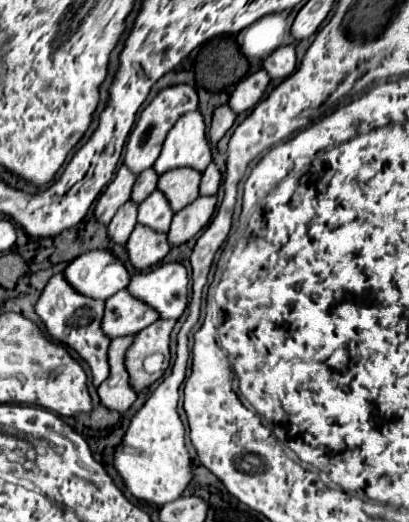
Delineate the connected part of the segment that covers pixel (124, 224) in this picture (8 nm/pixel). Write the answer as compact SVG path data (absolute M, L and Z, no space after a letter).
M128 200L118 212L116 216L112 218L112 222L108 224L108 236L114 240L114 242L120 242L120 244L126 244L134 224L136 224L136 218L138 218L138 204Z

